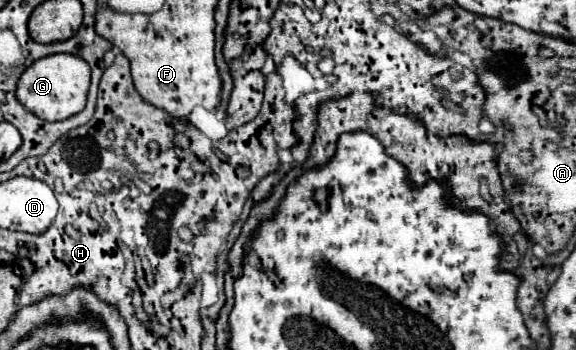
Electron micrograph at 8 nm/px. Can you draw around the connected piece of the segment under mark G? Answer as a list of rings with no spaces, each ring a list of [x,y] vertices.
[[[55,53],[33,61],[21,75],[17,83],[19,103],[45,121],[61,121],[85,107],[87,91],[91,81],[91,67],[81,57],[71,53]]]

